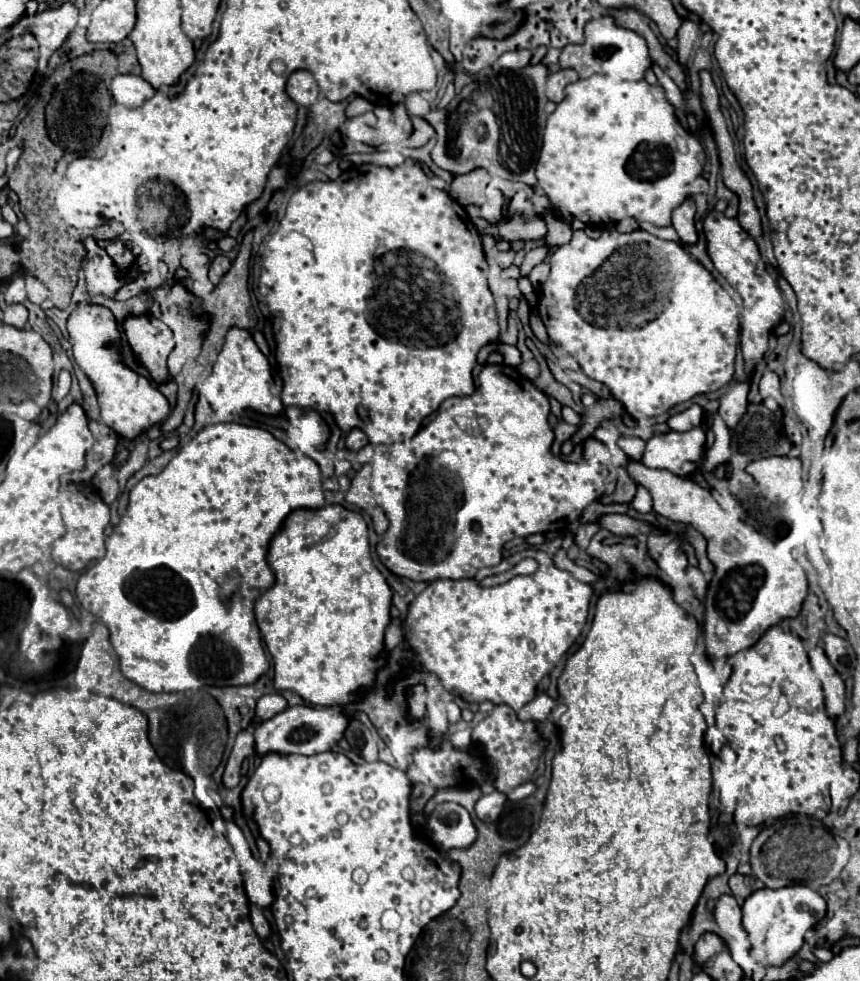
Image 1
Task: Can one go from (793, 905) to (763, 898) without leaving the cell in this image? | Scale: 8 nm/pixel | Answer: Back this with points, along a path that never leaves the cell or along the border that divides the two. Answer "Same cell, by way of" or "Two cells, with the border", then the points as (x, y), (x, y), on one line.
Same cell, by way of (778, 895)

